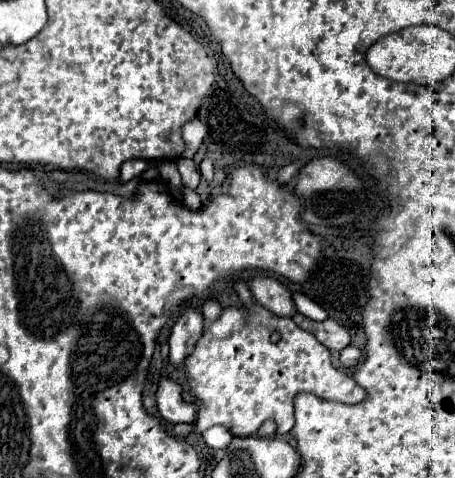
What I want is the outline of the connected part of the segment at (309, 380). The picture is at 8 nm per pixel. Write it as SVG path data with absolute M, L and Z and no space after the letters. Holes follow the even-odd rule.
M260 304L252 306L252 310L226 308L222 316L204 330L194 348L194 354L186 358L186 378L192 394L200 400L198 418L194 424L198 432L206 432L212 426L224 426L234 436L254 436L266 420L274 420L278 424L278 434L288 434L294 426L292 402L302 392L342 404L358 404L366 398L366 392L356 386L354 378L332 366L326 346L322 346L312 334L300 330L290 318L276 318L274 314L268 314L268 310L264 310ZM272 330L278 330L282 334L280 342L276 344L270 342Z

